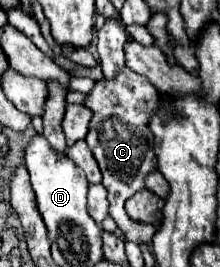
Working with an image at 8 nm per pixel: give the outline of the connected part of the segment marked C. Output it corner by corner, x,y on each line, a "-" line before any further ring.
123,68
113,78
103,78
95,82
93,90
87,94
83,106
87,106
93,112
93,118
89,122
89,132
85,136
87,146
91,148
99,170
103,174
103,186
107,188
107,200
109,200
109,214
115,218
117,226
123,230
127,240
133,242
151,242
155,234
153,224
133,222
127,214
123,204
133,196
135,192
145,188
145,176
151,170
157,170
157,158
153,152
153,134
147,128
147,118
151,118
153,108
157,108
159,92
151,82
135,74
129,68

